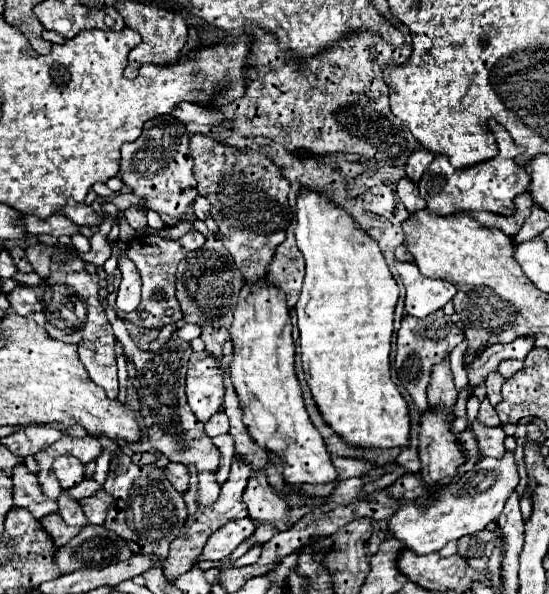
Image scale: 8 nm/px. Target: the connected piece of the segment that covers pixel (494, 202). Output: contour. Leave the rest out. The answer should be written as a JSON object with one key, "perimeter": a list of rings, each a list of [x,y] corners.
{"perimeter":[[[489,120],[489,130],[493,132],[497,140],[497,148],[499,148],[499,154],[495,158],[467,166],[467,168],[453,168],[449,160],[443,154],[439,154],[429,164],[429,168],[417,182],[419,192],[425,198],[429,212],[439,214],[439,216],[449,216],[461,210],[467,210],[467,212],[489,210],[489,212],[503,214],[503,216],[511,216],[515,212],[513,198],[529,188],[531,176],[529,176],[527,166],[519,166],[515,162],[519,148],[511,140],[511,136],[495,120]]]}

